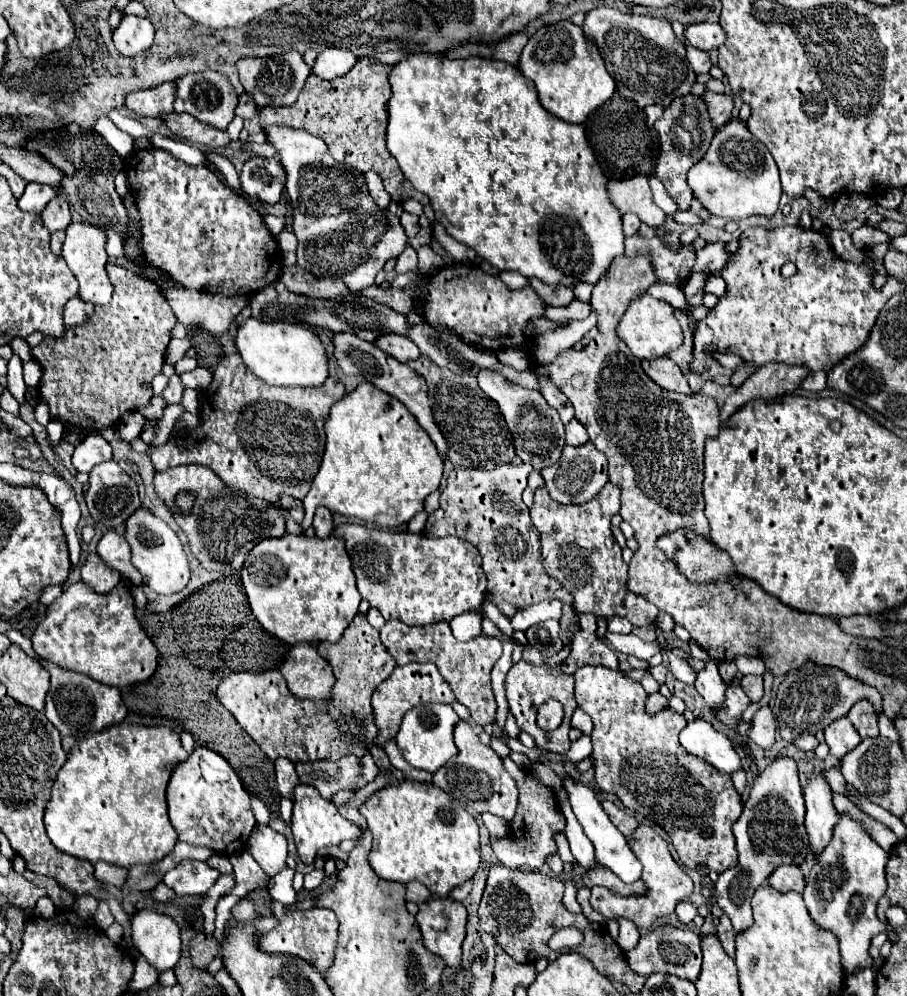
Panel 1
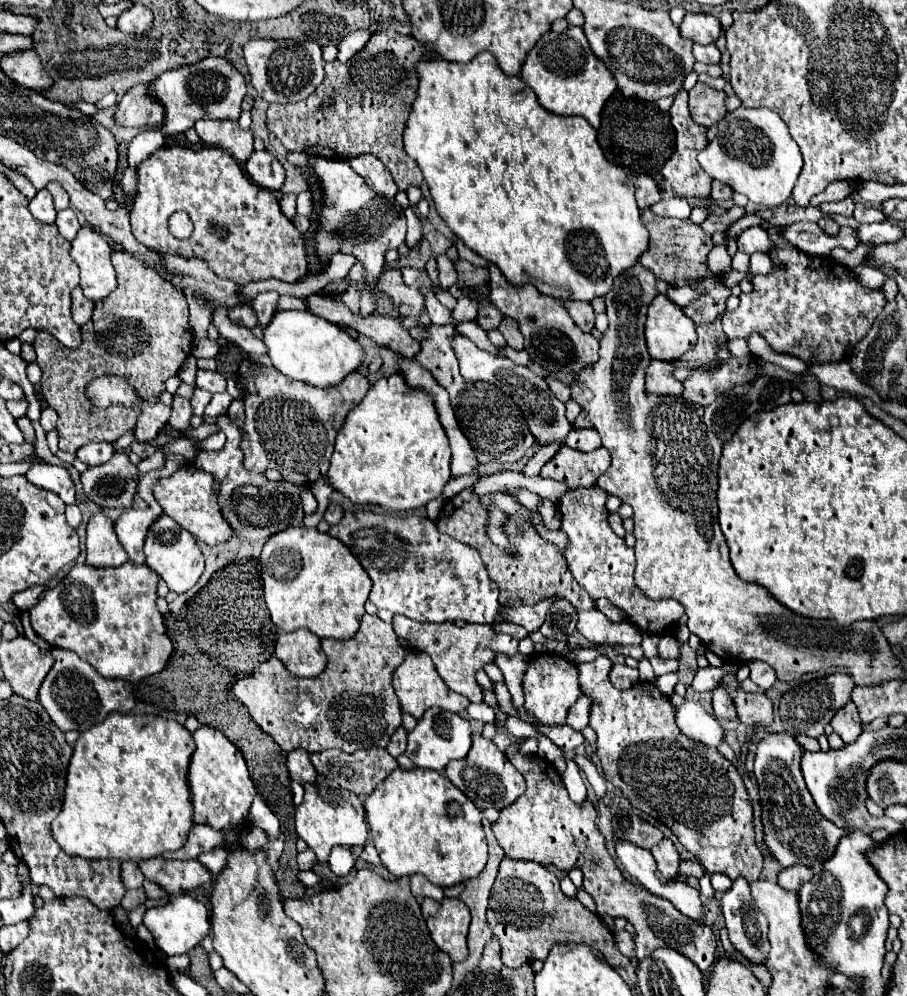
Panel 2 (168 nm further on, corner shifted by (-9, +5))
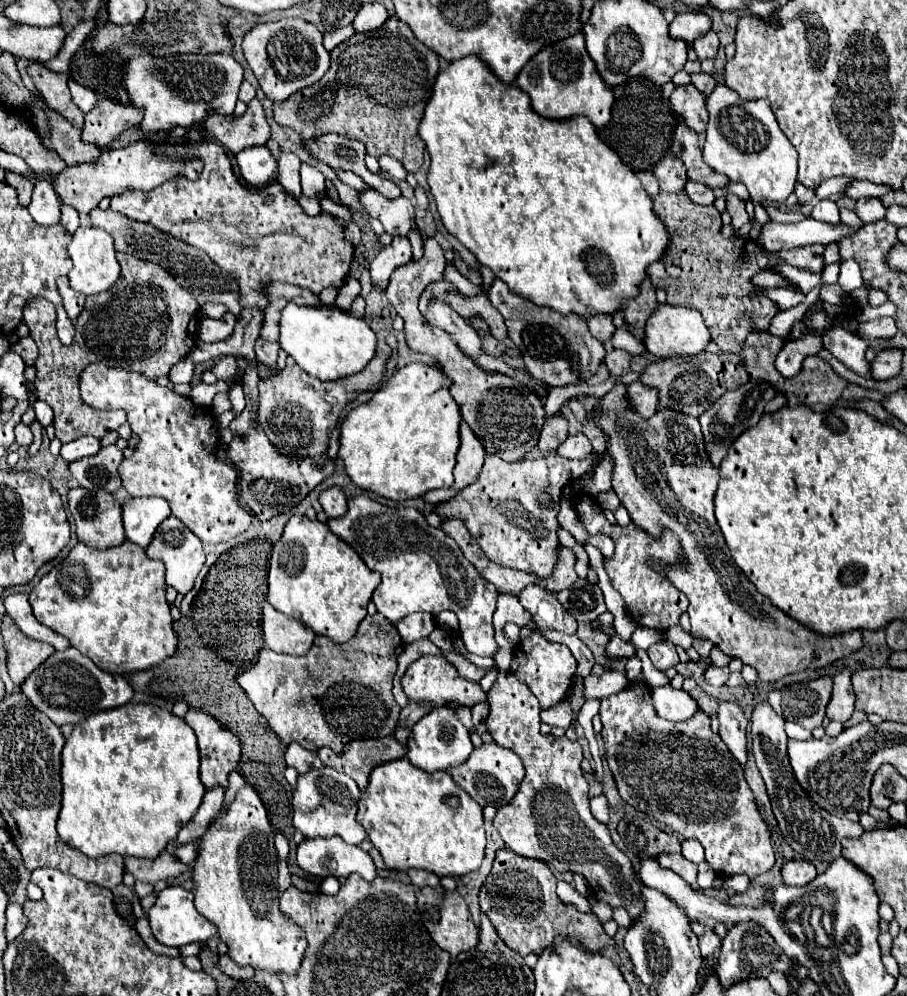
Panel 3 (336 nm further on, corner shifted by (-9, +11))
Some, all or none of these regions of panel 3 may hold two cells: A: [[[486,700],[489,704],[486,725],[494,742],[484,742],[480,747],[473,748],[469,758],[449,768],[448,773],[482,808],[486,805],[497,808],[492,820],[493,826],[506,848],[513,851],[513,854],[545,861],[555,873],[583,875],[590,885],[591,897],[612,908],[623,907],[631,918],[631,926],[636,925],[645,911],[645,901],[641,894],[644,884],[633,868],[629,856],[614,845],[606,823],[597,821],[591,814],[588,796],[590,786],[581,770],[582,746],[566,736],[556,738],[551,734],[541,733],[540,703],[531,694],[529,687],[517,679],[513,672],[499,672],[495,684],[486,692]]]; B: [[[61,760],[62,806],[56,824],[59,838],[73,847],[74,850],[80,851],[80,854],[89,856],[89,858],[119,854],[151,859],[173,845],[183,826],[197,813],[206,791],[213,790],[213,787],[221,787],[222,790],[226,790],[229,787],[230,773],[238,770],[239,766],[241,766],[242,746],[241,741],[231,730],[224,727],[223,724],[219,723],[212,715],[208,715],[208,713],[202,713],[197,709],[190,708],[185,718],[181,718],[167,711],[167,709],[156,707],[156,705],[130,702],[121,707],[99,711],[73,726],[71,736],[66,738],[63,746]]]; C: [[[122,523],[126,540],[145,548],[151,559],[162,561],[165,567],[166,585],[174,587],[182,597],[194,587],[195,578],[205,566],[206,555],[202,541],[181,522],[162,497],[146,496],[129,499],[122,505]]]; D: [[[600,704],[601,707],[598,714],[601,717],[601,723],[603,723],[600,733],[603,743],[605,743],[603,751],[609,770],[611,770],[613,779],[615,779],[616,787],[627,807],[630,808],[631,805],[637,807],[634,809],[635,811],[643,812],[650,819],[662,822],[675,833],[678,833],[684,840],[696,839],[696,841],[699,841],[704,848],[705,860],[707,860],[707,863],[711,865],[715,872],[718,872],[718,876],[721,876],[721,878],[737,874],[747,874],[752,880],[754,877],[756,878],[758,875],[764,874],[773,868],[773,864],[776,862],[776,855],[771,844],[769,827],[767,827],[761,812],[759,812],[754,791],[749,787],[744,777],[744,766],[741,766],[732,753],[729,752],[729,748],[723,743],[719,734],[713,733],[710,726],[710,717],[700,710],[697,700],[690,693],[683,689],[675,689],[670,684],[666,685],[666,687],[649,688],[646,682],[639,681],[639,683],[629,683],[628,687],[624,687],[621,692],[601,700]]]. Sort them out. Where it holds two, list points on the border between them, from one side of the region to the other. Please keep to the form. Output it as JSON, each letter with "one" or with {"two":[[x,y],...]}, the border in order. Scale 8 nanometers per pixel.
{"A":{"two":[[493,742],[509,748],[520,759],[524,768],[524,777],[516,793],[497,810]]},"B":{"two":[[184,718],[183,720],[196,737],[199,756],[199,779],[205,791]]},"C":{"two":[[171,513],[154,531],[145,548]]},"D":{"two":[[650,688],[652,705],[665,719],[684,721],[700,710]]}}

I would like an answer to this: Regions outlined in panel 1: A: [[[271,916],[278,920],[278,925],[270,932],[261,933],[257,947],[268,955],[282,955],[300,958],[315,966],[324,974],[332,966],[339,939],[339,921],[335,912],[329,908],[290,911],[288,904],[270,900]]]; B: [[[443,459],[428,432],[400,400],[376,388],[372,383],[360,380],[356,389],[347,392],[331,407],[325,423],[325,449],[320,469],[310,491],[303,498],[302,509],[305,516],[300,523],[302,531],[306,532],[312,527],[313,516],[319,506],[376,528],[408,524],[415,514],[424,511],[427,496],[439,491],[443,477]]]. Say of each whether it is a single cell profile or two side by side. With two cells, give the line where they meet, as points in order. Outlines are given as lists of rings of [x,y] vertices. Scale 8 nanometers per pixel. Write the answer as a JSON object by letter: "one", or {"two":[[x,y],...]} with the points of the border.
{"A":"one","B":"one"}

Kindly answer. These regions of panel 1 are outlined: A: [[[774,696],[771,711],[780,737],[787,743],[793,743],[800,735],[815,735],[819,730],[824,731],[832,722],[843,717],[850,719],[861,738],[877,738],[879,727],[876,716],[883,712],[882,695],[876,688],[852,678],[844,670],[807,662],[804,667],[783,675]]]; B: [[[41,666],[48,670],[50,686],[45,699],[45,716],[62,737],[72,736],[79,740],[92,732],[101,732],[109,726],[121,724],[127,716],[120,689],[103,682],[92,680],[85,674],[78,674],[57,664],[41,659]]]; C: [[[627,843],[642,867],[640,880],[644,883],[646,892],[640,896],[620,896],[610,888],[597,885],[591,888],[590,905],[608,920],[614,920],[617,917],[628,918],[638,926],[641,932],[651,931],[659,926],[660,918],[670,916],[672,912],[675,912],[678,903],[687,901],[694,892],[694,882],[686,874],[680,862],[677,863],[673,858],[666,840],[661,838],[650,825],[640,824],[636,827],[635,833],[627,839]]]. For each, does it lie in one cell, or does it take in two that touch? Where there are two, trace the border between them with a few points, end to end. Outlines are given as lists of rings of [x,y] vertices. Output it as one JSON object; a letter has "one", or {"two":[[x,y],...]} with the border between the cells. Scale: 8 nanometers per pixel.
{"A":{"two":[[877,713],[871,703],[863,698],[856,701],[849,708],[847,716]]},"B":"one","C":"one"}

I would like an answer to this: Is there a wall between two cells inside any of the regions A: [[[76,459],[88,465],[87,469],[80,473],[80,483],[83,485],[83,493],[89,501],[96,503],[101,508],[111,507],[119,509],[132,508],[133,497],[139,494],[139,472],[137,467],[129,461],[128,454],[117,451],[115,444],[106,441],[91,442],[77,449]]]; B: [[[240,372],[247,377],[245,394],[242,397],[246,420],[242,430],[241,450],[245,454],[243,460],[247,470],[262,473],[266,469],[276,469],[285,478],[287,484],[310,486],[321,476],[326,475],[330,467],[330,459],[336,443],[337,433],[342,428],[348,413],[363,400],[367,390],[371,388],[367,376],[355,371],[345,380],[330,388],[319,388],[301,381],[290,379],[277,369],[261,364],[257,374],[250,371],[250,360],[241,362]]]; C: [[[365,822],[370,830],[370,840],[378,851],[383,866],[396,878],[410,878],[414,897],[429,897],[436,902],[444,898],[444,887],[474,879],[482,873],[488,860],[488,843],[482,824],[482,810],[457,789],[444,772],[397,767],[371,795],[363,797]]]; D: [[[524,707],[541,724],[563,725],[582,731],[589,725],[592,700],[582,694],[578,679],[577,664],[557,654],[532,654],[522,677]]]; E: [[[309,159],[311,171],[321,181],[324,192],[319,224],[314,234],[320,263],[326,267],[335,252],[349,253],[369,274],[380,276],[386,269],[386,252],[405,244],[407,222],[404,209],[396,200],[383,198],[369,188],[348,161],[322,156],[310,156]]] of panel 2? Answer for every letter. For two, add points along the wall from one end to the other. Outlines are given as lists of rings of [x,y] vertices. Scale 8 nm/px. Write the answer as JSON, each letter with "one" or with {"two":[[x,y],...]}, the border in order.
{"A":{"two":[[116,450],[105,462],[89,466]]},"B":"one","C":{"two":[[410,878],[416,873],[423,874],[442,888]]},"D":{"two":[[581,693],[568,710],[566,723]]},"E":"one"}

